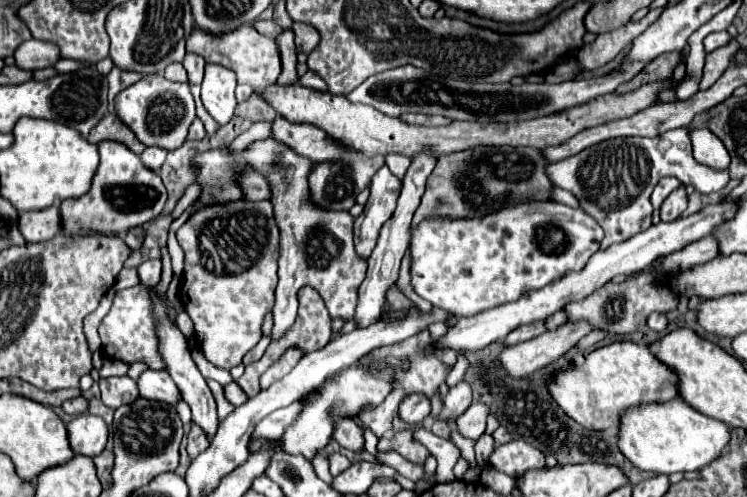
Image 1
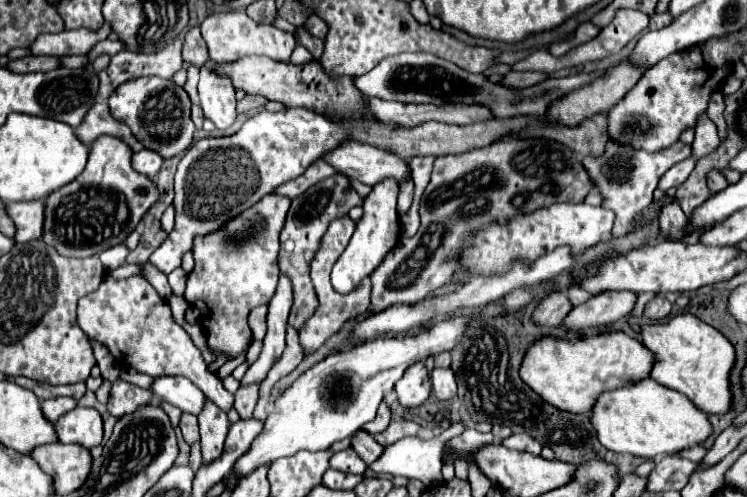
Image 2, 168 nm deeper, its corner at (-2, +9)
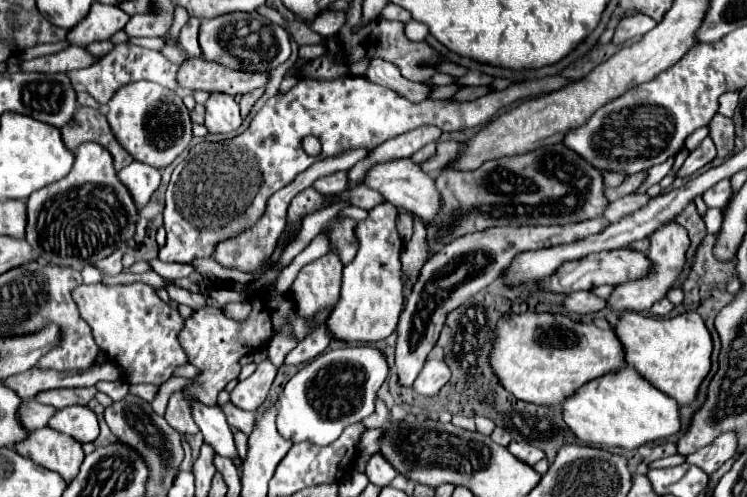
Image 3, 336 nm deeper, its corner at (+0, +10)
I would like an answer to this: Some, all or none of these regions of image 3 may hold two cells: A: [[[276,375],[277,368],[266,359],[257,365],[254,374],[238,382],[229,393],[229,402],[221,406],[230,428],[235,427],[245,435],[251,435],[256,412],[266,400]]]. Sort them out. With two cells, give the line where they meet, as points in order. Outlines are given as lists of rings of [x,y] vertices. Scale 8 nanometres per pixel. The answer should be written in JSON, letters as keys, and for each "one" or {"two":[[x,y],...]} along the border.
{"A":{"two":[[229,401],[233,407],[255,412]]}}

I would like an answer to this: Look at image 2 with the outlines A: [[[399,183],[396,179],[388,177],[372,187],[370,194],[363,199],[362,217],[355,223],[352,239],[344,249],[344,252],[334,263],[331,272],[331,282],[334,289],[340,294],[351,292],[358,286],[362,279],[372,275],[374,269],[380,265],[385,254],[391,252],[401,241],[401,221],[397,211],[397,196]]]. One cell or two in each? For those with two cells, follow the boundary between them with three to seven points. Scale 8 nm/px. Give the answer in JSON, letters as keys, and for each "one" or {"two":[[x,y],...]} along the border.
{"A":"one"}

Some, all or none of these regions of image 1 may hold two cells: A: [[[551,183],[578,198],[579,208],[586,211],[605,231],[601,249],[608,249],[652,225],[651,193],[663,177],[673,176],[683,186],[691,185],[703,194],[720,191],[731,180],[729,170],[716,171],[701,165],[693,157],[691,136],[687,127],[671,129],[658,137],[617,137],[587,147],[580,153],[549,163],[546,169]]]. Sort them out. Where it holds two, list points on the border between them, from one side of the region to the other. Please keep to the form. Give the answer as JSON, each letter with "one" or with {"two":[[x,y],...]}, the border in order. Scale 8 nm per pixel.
{"A":"one"}

